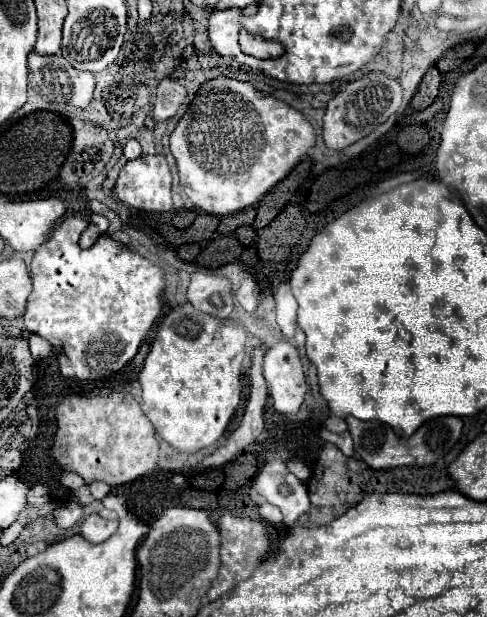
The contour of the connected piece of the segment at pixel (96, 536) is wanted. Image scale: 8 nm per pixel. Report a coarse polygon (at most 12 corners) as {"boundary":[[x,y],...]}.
{"boundary":[[90,513],[80,533],[90,543],[102,543],[116,531],[118,521]]}

